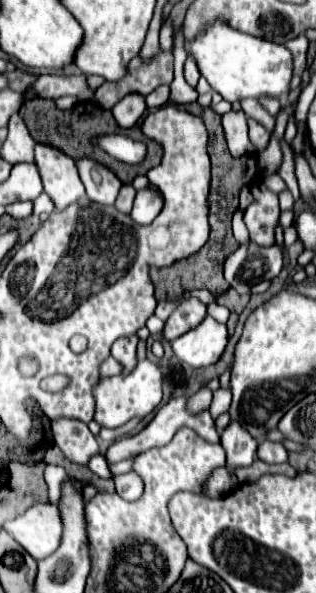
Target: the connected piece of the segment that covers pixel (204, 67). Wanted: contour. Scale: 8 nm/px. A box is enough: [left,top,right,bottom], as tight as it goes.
[185,22,293,102]

